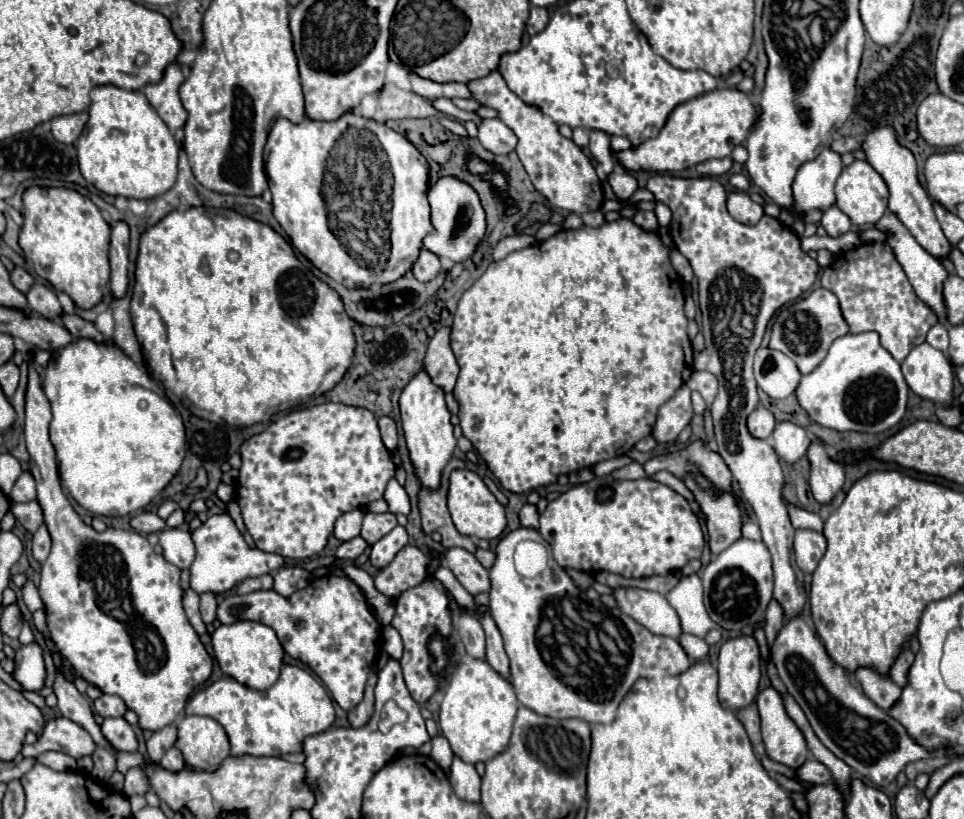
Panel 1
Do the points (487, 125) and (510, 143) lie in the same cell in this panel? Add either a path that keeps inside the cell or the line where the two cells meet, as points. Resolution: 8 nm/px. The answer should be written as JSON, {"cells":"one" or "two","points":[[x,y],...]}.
{"cells":"one","points":[[501,129]]}

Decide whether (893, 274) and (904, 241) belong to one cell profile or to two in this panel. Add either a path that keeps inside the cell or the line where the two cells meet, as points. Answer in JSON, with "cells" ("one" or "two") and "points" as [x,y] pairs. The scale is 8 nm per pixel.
{"cells":"two","points":[[887,241],[892,247],[898,262],[902,265],[916,296],[936,314],[938,322]]}

